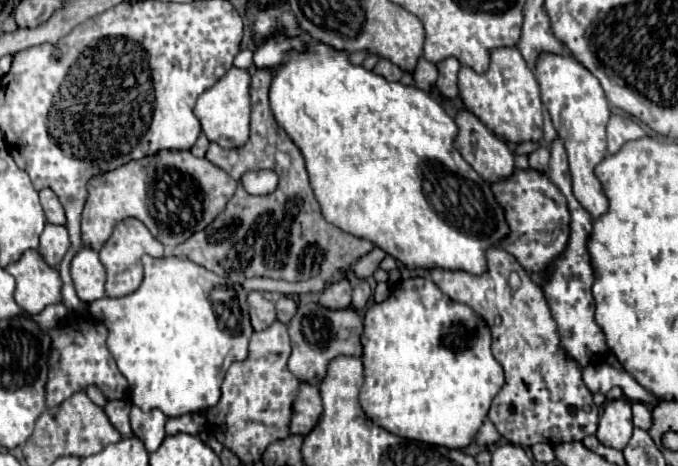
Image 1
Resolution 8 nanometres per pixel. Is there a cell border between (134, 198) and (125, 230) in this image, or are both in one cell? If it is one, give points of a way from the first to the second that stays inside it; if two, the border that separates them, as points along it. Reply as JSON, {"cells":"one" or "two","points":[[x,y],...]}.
{"cells":"two","points":[[99,252],[103,244],[106,244],[106,241],[112,236],[116,225],[124,219],[131,218],[141,221],[162,245]]}

